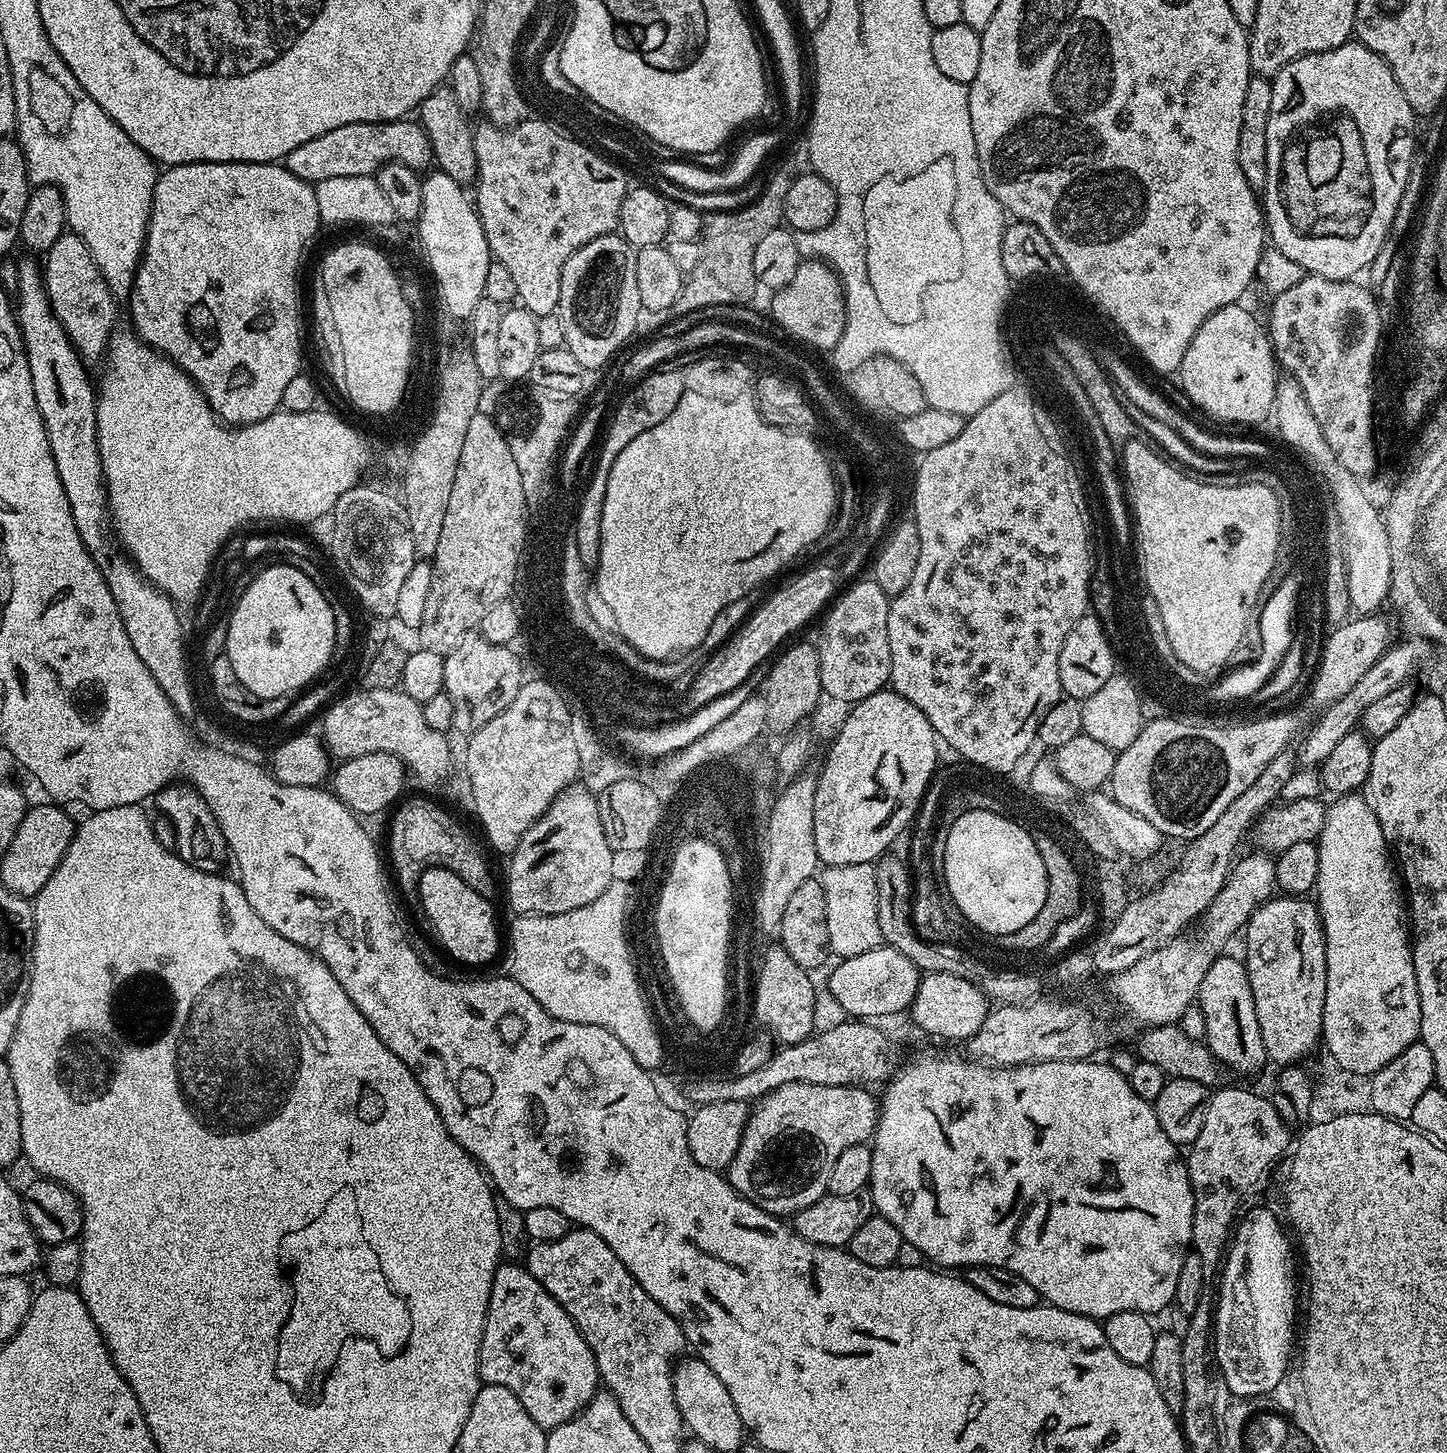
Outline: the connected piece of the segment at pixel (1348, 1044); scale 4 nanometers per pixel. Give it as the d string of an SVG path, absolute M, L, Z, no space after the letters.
M1349 794L1331 802L1333 804L1327 805L1324 825L1316 840L1318 882L1314 889L1314 903L1320 910L1326 946L1326 1006L1322 1018L1322 1044L1328 1047L1325 1048L1327 1055L1333 1056L1346 1070L1373 1076L1382 1070L1382 1066L1386 1066L1386 1062L1398 1058L1406 1046L1417 1043L1420 1034L1420 999L1412 961L1413 941L1406 923L1406 896L1382 834L1382 826L1371 804L1360 794Z

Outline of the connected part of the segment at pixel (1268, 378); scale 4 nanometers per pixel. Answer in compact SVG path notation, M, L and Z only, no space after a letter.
M1237 302L1226 306L1225 308L1220 308L1214 314L1210 314L1206 318L1206 322L1202 322L1202 326L1198 330L1198 334L1194 334L1194 338L1190 342L1190 346L1186 350L1186 354L1182 358L1180 363L1180 370L1178 373L1178 379L1180 379L1180 384L1184 387L1184 392L1201 408L1204 412L1209 412L1209 417L1215 418L1217 420L1228 420L1232 424L1246 424L1249 426L1256 426L1259 420L1269 419L1270 413L1273 411L1276 402L1276 381L1278 379L1278 365L1276 362L1276 356L1272 353L1272 341L1268 338L1268 333L1266 331L1265 325L1260 324L1243 308L1243 303Z

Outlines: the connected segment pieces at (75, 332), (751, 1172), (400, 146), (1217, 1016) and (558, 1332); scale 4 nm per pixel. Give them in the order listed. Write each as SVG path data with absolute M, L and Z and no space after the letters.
M65 230L58 242L50 246L45 260L48 261L43 261L42 271L46 294L58 322L62 322L62 330L66 330L70 342L76 347L76 353L85 361L91 362L99 356L101 359L107 353L108 342L117 327L118 300L102 278L94 258L90 258L86 242L82 242L82 238L78 238L70 230Z
M790 1082L768 1092L755 1101L748 1113L748 1124L740 1139L738 1150L726 1169L726 1179L740 1196L746 1197L754 1206L766 1210L771 1216L795 1217L797 1212L814 1206L828 1192L830 1170L838 1162L838 1154L846 1146L868 1144L876 1132L878 1100L864 1086L814 1086L806 1082Z
M394 118L385 124L351 124L338 126L338 130L326 130L326 134L318 134L318 138L310 138L310 142L302 142L298 150L290 150L290 154L282 161L284 167L298 178L315 186L326 178L346 178L347 176L372 176L384 164L405 164L417 170L424 170L430 164L428 136L423 126L412 118Z
M1228 955L1217 956L1215 962L1206 970L1206 978L1202 978L1200 983L1198 1008L1200 1004L1200 1016L1204 1019L1202 1036L1212 1051L1212 1057L1225 1069L1256 1072L1266 1064L1268 1055L1262 1046L1262 1030L1258 1030L1254 994L1250 990L1250 978L1245 961L1235 960Z
M516 1262L501 1263L494 1274L494 1282L492 1283L492 1289L490 1290L488 1313L486 1314L486 1326L484 1327L482 1342L480 1343L480 1379L484 1384L506 1386L506 1390L513 1392L518 1398L518 1402L522 1402L522 1410L526 1410L526 1414L530 1414L530 1418L534 1418L534 1422L538 1422L538 1426L545 1430L551 1430L558 1426L562 1426L567 1420L575 1418L576 1413L581 1412L582 1409L598 1395L598 1389L602 1384L600 1371L596 1365L594 1354L590 1350L586 1338L582 1338L582 1334L578 1330L578 1326L570 1318L570 1314L566 1314L566 1310L562 1310L562 1306L559 1302L555 1300L555 1298L553 1298L553 1296L551 1296L551 1294L548 1293L533 1276L531 1276L527 1267L521 1266Z

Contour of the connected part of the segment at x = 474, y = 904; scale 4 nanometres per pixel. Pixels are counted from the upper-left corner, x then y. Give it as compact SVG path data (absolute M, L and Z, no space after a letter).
M445 868L426 870L420 879L419 907L424 907L441 946L460 964L488 964L499 952L501 955L502 928L500 932L492 903Z

